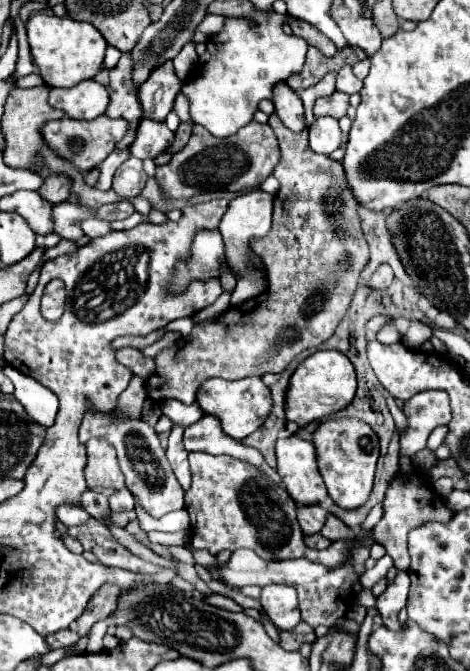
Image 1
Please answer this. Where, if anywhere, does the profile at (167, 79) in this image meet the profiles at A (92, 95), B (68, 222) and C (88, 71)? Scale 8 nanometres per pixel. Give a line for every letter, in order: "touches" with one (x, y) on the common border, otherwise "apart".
A: apart
B: apart
C: apart

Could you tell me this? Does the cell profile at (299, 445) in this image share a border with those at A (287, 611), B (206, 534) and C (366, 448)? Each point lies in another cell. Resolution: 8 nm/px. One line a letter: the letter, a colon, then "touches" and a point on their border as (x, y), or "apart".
A: apart
B: touches (291, 497)
C: touches (318, 467)

